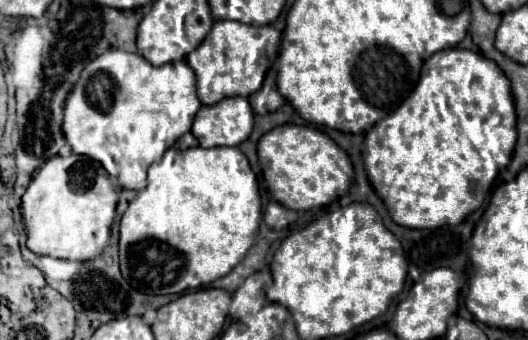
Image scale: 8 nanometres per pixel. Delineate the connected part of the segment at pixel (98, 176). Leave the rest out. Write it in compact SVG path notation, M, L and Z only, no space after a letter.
M53 157L35 171L21 203L27 247L35 255L89 261L105 249L115 219L117 191L101 163L83 157Z

